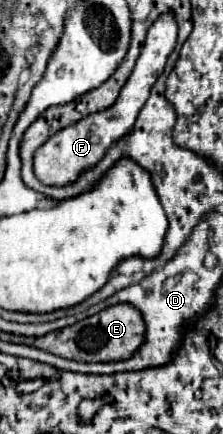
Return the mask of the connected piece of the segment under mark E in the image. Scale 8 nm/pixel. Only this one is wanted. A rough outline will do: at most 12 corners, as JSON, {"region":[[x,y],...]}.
{"region":[[115,305],[45,335],[37,349],[81,363],[131,359],[145,319]]}

